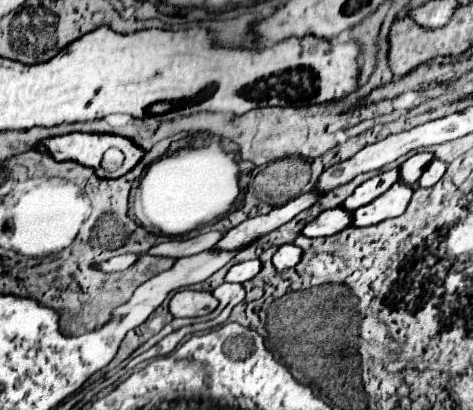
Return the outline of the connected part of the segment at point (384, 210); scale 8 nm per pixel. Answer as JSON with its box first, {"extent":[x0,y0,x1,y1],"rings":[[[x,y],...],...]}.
{"extent":[351,182,411,228],"rings":[[[395,182],[385,194],[381,194],[379,198],[375,198],[373,202],[369,202],[367,206],[361,206],[357,210],[351,212],[353,220],[351,226],[355,228],[365,228],[365,226],[373,226],[377,222],[383,222],[387,218],[395,218],[401,216],[411,200],[411,186],[405,186],[403,182]]]}

